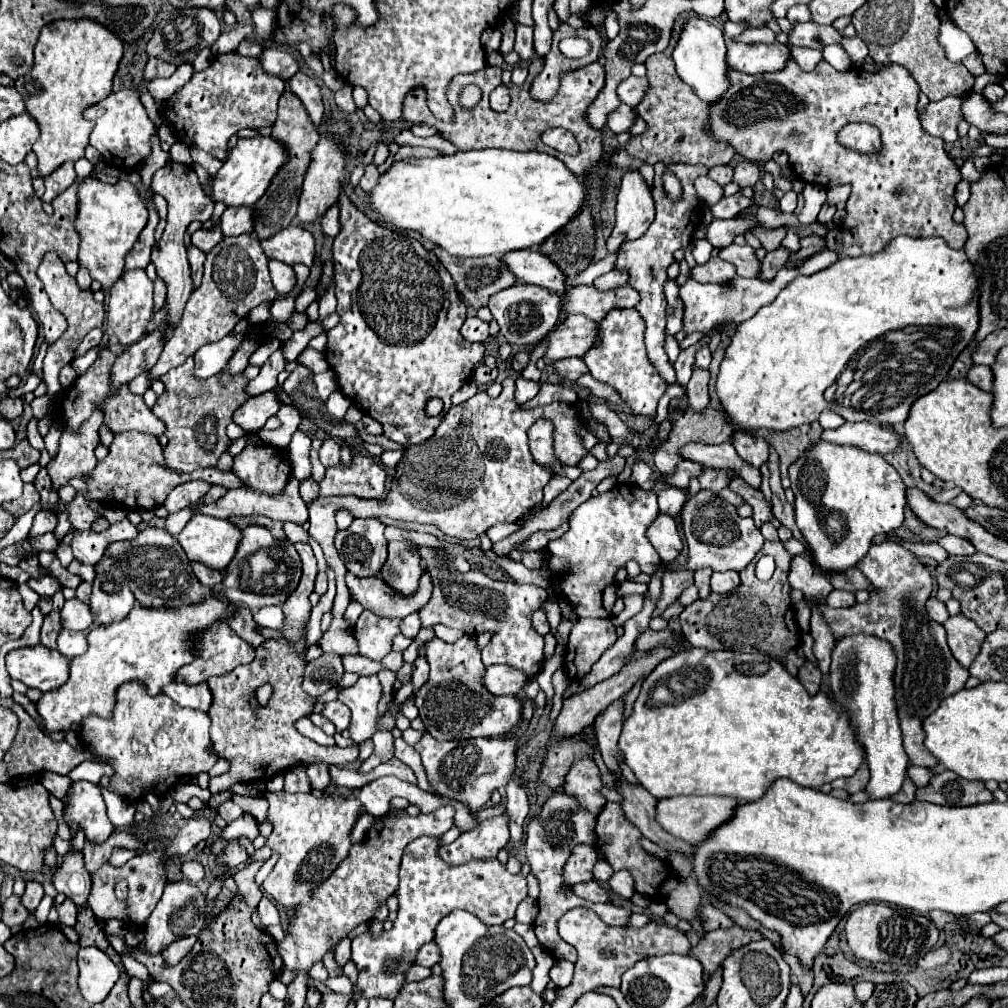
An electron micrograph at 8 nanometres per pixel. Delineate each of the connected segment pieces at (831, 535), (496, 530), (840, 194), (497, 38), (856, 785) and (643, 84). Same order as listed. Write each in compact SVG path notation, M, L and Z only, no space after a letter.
M813 441L813 445L799 457L795 459L791 465L789 465L789 479L791 479L791 489L795 493L795 515L797 515L797 525L799 529L803 531L811 551L813 551L813 561L823 567L823 569L829 569L829 571L843 571L843 569L849 569L849 567L855 567L857 561L869 551L871 547L871 539L879 533L891 533L895 531L897 527L901 527L903 523L903 511L905 511L905 483L903 479L899 477L899 473L881 457L881 455L875 455L875 453L867 453L863 449L857 449L853 445L831 445L827 441Z
M503 523L503 525L493 525L491 529L487 529L487 537L489 537L493 543L497 543L497 541L501 541L501 539L509 537L511 533L515 533L517 529L519 529L519 525L517 525L517 523Z
M837 185L837 187L831 187L827 189L827 201L831 205L837 205L841 201L847 201L849 199L849 193L851 193L851 185Z
M489 27L483 31L481 35L481 43L485 47L487 53L491 51L499 51L499 45L501 45L501 31L497 27Z
M863 763L853 777L837 779L837 781L831 783L831 787L833 787L833 789L845 789L847 793L857 793L857 791L863 791L863 789L865 789L867 781L869 781L869 769L867 769L867 765Z
M627 77L627 81L623 81L617 89L619 93L619 101L629 105L629 107L637 107L637 103L643 99L647 89L647 79L645 77Z

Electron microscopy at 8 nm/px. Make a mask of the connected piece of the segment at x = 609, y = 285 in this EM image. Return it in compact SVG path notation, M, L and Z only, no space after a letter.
M611 269L609 273L601 275L595 279L595 287L597 289L603 289L603 291L609 291L609 289L617 289L621 285L627 283L627 271L625 269Z

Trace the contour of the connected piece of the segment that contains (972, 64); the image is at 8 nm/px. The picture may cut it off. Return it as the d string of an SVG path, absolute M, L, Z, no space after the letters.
M975 51L975 53L971 53L969 57L965 57L963 59L963 65L977 77L977 75L983 75L985 73L985 69L983 69L983 61L981 61L981 57L979 57L979 53Z

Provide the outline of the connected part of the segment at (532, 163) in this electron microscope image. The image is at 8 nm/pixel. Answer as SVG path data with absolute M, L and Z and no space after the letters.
M483 149L483 151L459 151L459 153L453 153L453 155L443 155L443 157L435 157L435 159L403 159L399 163L393 163L393 167L381 175L379 179L379 185L371 191L369 195L369 203L371 203L371 209L385 221L389 223L391 229L413 229L413 231L419 231L423 235L425 241L433 243L433 245L439 245L443 247L445 251L449 251L451 255L455 257L485 257L485 255L505 255L509 251L517 251L517 249L529 249L529 247L537 247L541 245L547 237L551 237L553 233L557 233L559 229L563 229L567 225L567 221L571 221L573 217L579 215L579 211L585 207L585 201L587 201L587 187L585 183L575 177L563 161L559 161L557 157L553 155L547 155L547 153L539 153L539 151L525 151L525 153L519 153L519 151L511 151L511 149Z

